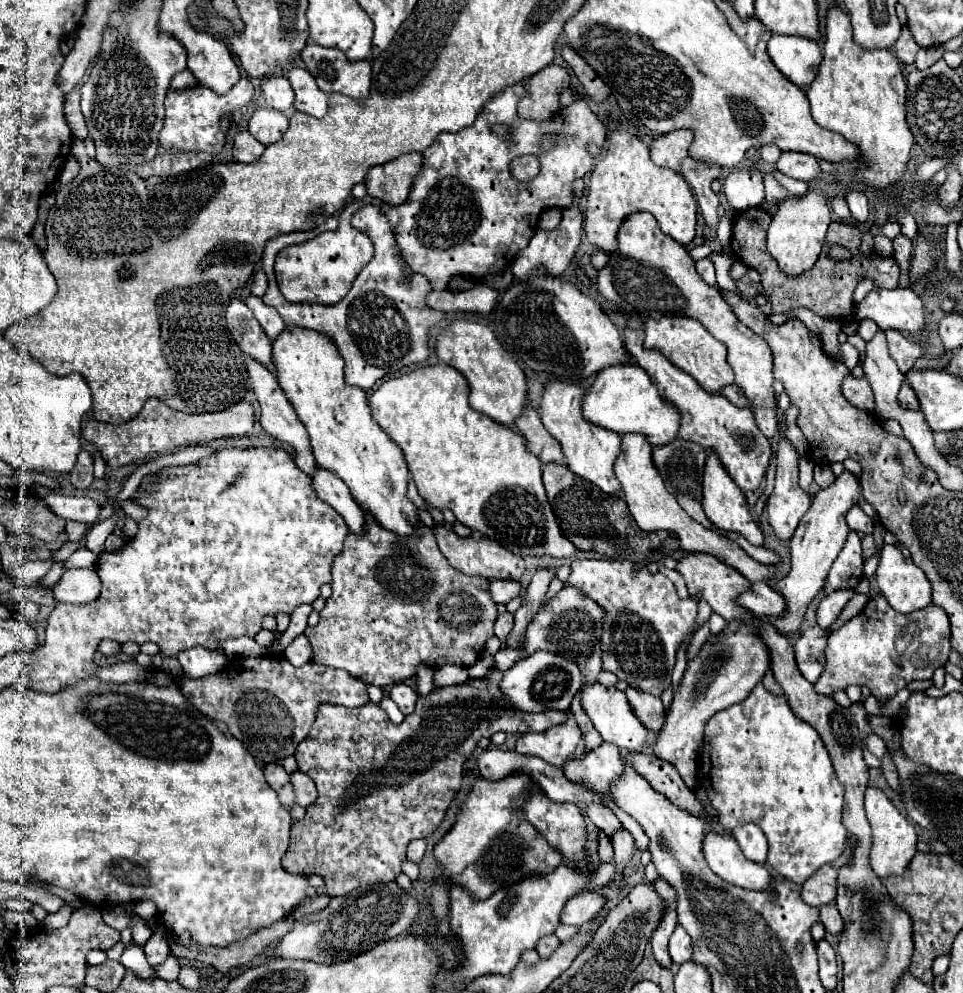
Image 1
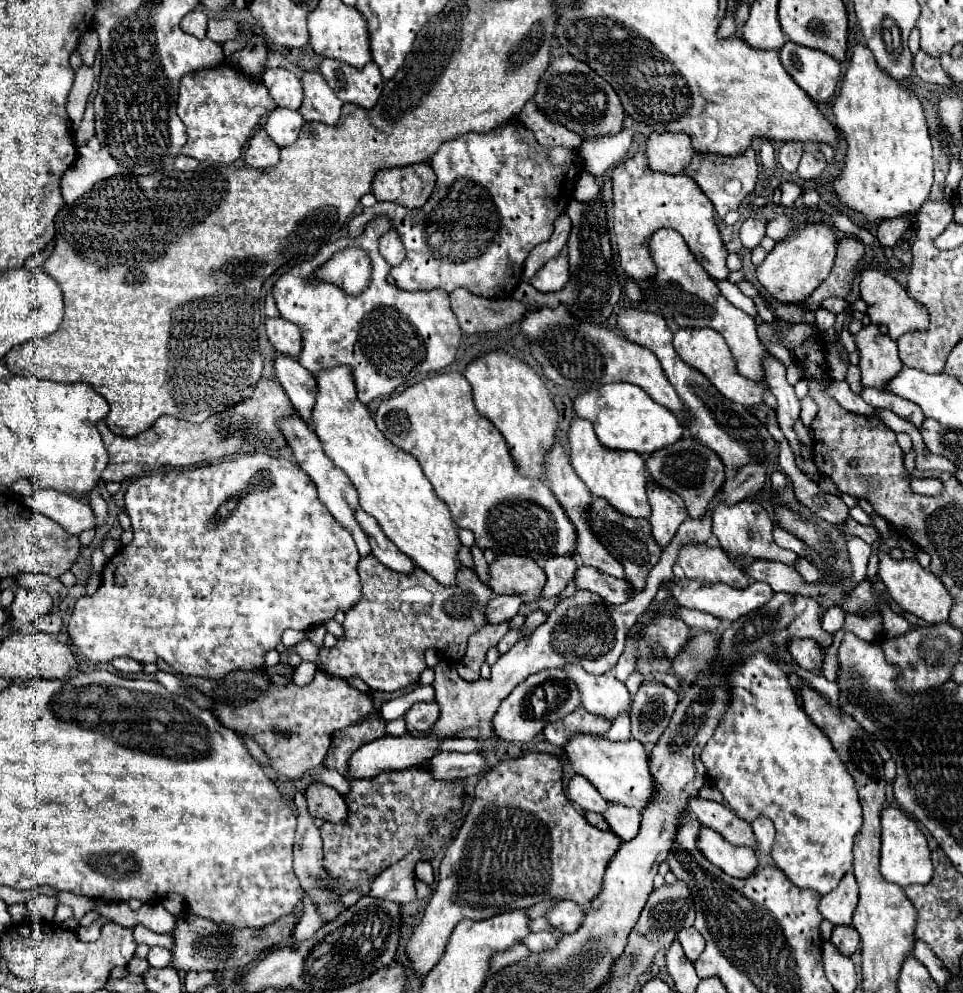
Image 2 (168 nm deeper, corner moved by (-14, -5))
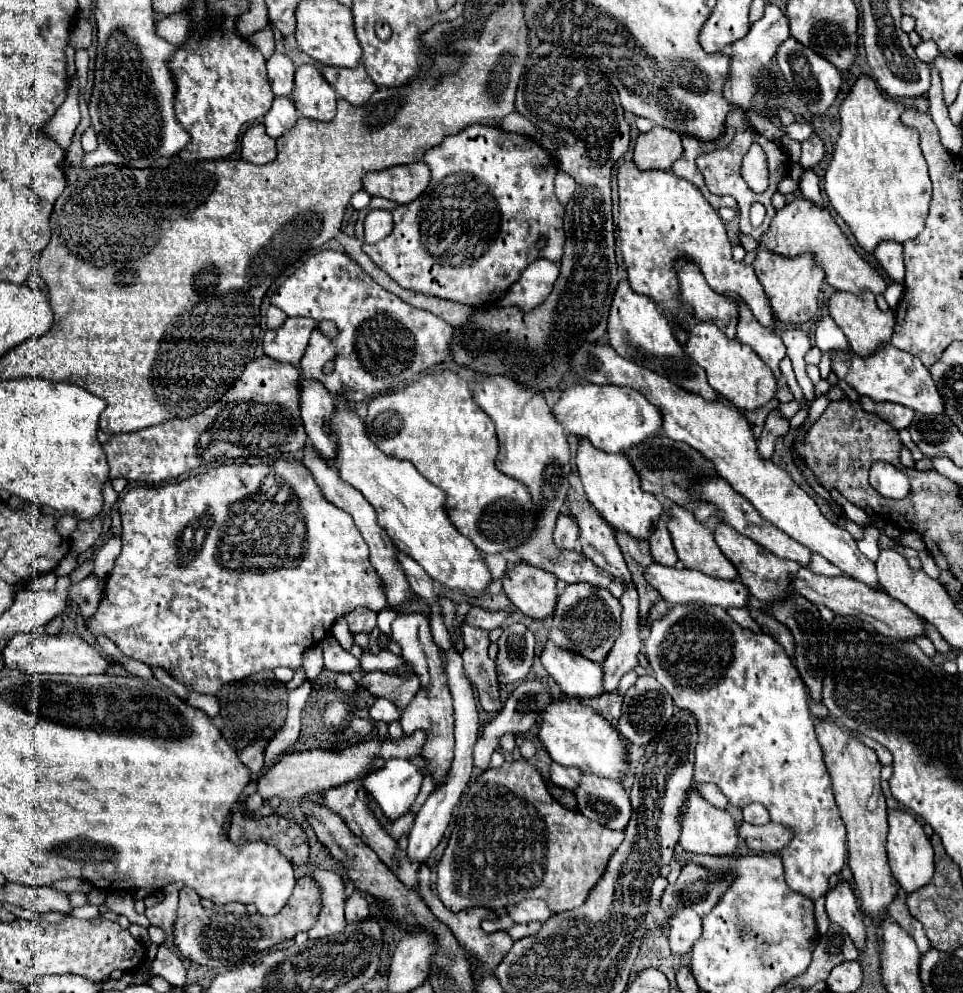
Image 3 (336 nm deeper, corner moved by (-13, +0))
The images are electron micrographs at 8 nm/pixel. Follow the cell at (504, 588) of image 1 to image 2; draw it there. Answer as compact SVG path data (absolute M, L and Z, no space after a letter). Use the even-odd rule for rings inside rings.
M499 594L487 604L487 622L503 622L519 612L523 600L517 594Z

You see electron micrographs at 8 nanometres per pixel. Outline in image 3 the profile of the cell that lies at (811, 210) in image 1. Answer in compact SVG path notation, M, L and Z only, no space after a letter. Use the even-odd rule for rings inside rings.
M762 251L762 253L758 253L758 257L754 261L754 269L756 269L756 277L762 283L764 293L768 297L770 311L778 321L798 327L816 315L818 293L820 293L820 285L824 281L824 273L820 273L820 269L814 265L812 257L786 259L786 257L778 257L776 253Z

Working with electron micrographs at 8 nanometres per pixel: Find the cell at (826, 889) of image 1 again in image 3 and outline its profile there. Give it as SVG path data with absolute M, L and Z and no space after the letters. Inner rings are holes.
M840 881L832 891L826 895L826 913L832 923L838 923L848 937L854 941L856 949L864 953L866 945L866 925L860 903L850 889L848 881Z

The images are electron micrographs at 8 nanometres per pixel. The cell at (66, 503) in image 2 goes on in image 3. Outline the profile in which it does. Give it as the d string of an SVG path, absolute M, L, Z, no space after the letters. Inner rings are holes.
M66 515L66 517L60 517L60 519L58 519L58 523L56 523L56 531L58 531L62 537L70 537L70 535L74 533L76 525L78 525L78 519Z

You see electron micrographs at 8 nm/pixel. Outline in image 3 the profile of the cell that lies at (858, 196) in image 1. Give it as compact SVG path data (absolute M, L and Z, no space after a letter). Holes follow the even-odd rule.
M888 241L888 243L880 243L878 249L874 251L876 259L880 261L880 265L884 267L884 271L888 273L888 277L894 283L904 283L904 261L902 261L902 245Z

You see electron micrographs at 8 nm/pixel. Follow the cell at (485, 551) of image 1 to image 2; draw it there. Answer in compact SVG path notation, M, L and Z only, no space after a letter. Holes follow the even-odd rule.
M499 554L489 564L489 586L495 594L519 594L525 602L539 598L545 572L527 556Z

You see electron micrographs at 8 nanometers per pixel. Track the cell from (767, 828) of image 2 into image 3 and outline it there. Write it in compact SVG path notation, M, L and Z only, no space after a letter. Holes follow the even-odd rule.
M750 803L744 807L744 821L750 825L766 825L770 821L768 811L760 803Z

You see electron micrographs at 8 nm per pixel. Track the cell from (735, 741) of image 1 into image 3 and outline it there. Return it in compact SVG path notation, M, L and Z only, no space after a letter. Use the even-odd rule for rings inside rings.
M690 603L690 605L672 605L668 609L668 613L660 615L658 619L652 621L650 635L644 641L644 653L648 657L648 663L650 663L652 671L654 671L654 677L670 693L672 701L676 703L676 707L684 709L684 711L690 711L690 715L696 719L698 745L696 745L696 761L694 761L694 779L698 783L716 783L722 789L722 793L728 797L728 801L732 805L740 807L740 809L746 807L748 803L762 803L768 809L770 819L774 823L782 823L782 825L794 829L792 843L786 849L780 851L782 861L784 861L784 871L786 871L786 883L790 885L790 889L802 893L804 897L810 897L812 901L816 901L818 897L826 895L826 891L828 891L828 877L832 873L840 873L842 867L844 867L844 861L846 861L846 827L844 827L844 821L842 821L840 811L838 811L836 801L834 801L832 781L830 781L828 769L826 769L826 765L822 761L822 747L818 745L818 739L816 739L814 721L812 721L810 707L808 707L806 687L804 687L796 667L792 665L792 659L782 649L782 645L778 645L766 633L754 633L750 629L742 629L734 619L730 619L730 615L724 609L718 609L718 605Z

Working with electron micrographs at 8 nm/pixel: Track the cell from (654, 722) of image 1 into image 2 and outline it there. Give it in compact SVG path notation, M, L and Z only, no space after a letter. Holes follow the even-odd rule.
M641 684L633 698L631 734L635 740L647 744L657 742L665 732L679 696L665 684Z

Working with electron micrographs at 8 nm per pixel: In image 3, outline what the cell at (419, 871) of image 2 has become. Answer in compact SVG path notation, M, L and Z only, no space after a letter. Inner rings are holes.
M422 865L420 867L420 873L418 873L418 877L420 877L420 885L422 885L422 895L424 895L424 901L428 903L428 907L430 907L430 911L444 923L444 925L448 925L450 929L452 929L452 933L456 935L456 939L466 947L466 951L470 951L478 961L482 961L482 965L484 967L488 967L488 969L496 969L498 967L498 963L502 961L502 957L508 953L508 949L510 949L510 945L514 943L504 931L498 931L498 933L486 933L482 931L482 927L480 927L480 922L482 918L485 918L485 914L497 914L492 910L486 910L483 907L472 907L466 909L466 911L460 911L460 913L450 913L444 905L442 905L442 901L438 901L438 897L428 889L428 885L430 885L430 869L426 867L426 865Z

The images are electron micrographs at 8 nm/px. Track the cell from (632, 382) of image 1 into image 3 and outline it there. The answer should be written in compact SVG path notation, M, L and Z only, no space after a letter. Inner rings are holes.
M574 385L562 393L558 403L552 407L554 417L564 429L578 439L590 441L596 449L606 453L620 453L662 431L662 415L658 409L638 391L630 387L612 385Z

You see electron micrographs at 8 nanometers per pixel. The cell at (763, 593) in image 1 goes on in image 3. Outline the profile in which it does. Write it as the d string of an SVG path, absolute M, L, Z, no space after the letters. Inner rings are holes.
M650 563L646 569L644 569L644 579L656 589L660 591L660 595L664 597L664 601L668 601L670 605L676 605L676 603L706 603L706 605L720 605L724 609L728 607L744 607L750 599L750 593L748 589L740 583L740 581L724 581L724 579L714 579L714 577L708 577L704 573L698 573L698 571L688 571L688 569L674 569L674 567L664 567L664 565L658 565L658 563Z

